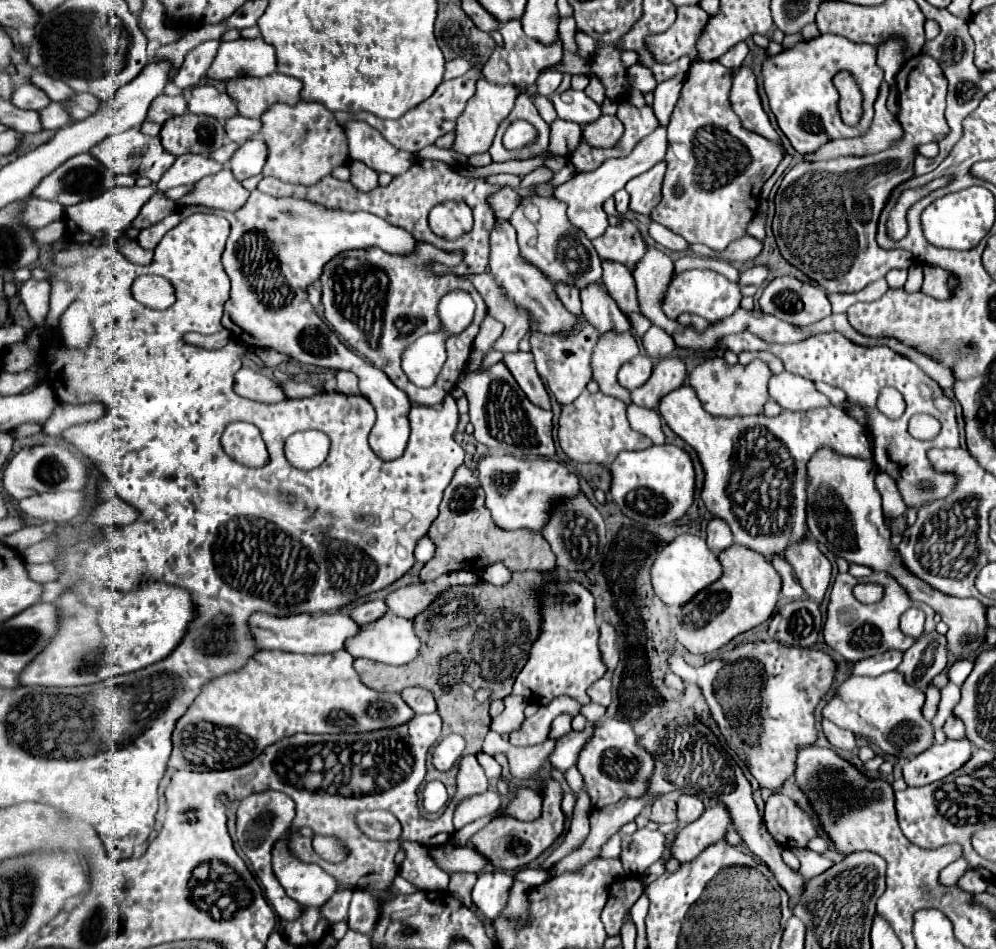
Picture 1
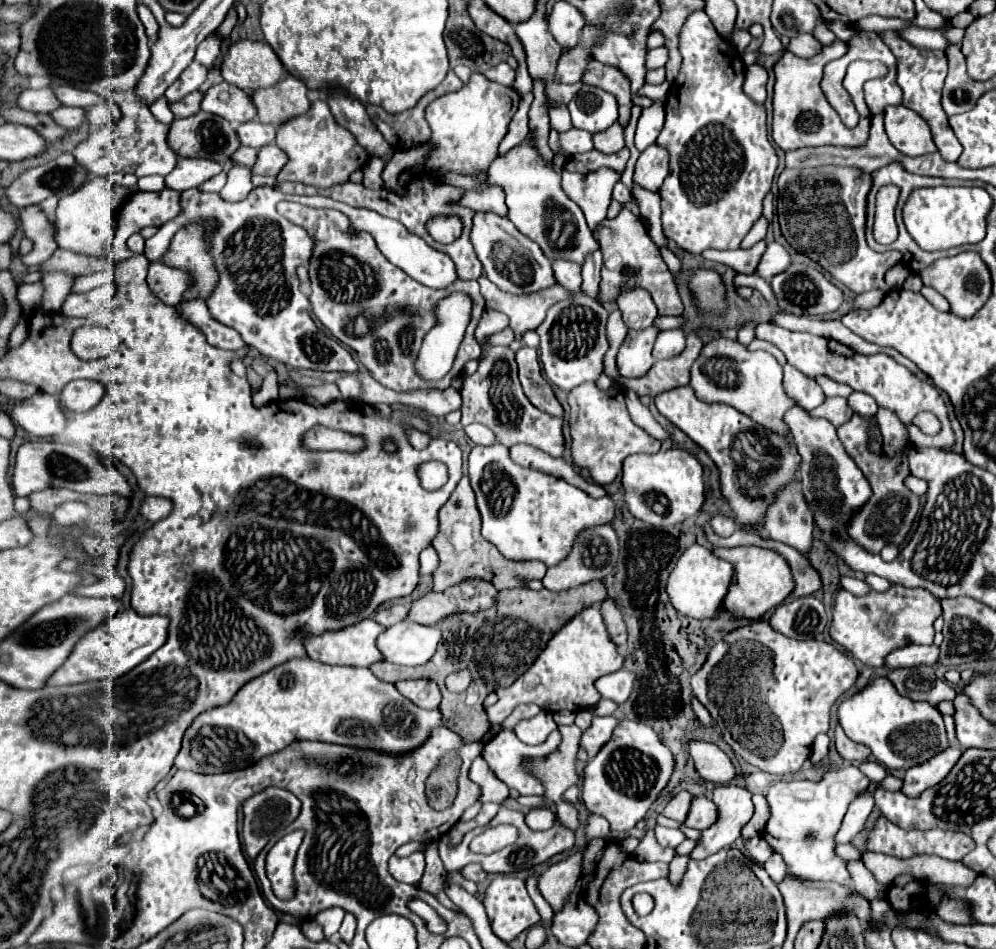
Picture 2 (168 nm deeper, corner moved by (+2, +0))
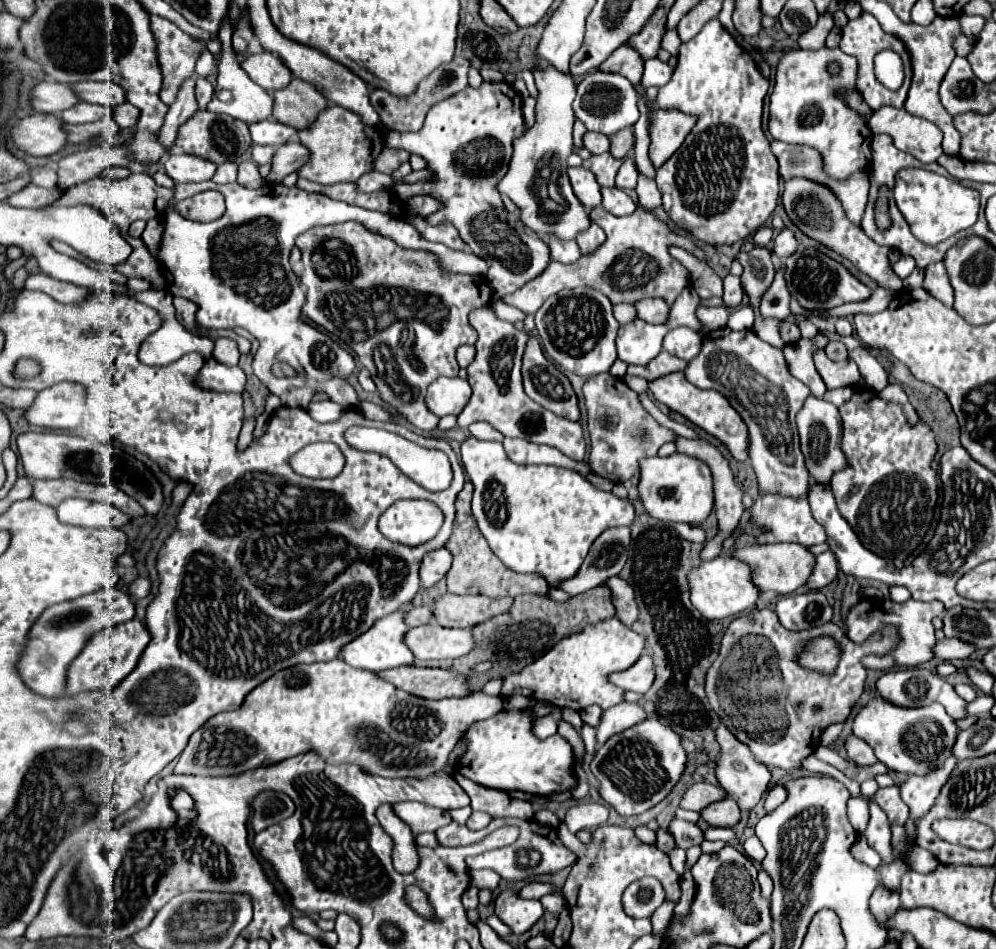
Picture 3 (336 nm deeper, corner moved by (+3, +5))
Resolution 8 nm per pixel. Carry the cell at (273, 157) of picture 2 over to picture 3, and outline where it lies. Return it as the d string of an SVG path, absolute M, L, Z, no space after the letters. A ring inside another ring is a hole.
M285 143L283 147L277 147L275 159L271 161L271 173L267 175L269 183L281 183L281 179L293 171L297 171L309 157L309 151L297 143Z

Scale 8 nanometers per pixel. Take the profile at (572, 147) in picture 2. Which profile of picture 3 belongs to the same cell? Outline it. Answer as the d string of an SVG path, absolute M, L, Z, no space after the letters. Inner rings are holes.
M587 131L583 135L583 145L585 149L589 149L593 155L601 155L609 151L609 137L607 135L595 135L591 131Z

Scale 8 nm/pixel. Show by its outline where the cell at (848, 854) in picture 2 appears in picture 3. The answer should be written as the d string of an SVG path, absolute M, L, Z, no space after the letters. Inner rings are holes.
M859 837L859 839L853 843L853 847L851 847L851 855L853 855L857 861L861 861L861 863L873 867L873 869L877 869L879 863L881 863L881 857L867 845L865 837Z

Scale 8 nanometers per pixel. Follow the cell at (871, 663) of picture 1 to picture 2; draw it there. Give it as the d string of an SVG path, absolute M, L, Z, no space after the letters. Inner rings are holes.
M906 646L892 652L886 660L890 670L894 668L912 668L912 666L934 666L940 660L940 648L930 646Z

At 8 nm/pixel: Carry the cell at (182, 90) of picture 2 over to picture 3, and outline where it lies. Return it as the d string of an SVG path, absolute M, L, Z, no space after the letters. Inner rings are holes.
M191 75L191 79L187 79L187 83L179 87L179 95L169 105L165 125L159 135L159 141L169 149L175 145L175 135L177 135L179 125L183 125L197 111L197 101L195 101L195 81L197 79L199 75Z

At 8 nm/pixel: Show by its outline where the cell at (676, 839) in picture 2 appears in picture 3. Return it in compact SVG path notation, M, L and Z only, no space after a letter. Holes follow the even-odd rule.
M673 819L669 823L669 833L675 839L675 845L681 849L687 849L691 845L699 845L703 841L703 831L689 821L681 821L681 819Z

